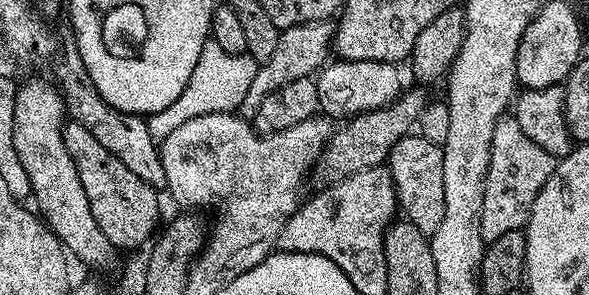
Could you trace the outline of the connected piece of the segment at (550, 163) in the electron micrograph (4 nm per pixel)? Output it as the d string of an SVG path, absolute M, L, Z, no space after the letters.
M504 116L499 119L497 128L493 128L493 144L489 156L489 168L485 180L485 204L481 208L481 232L484 243L497 240L497 236L505 236L505 232L523 230L531 219L531 209L541 192L541 188L549 180L549 176L555 173L557 162L545 148L537 148L525 132L521 132L521 124L517 124L514 116Z

